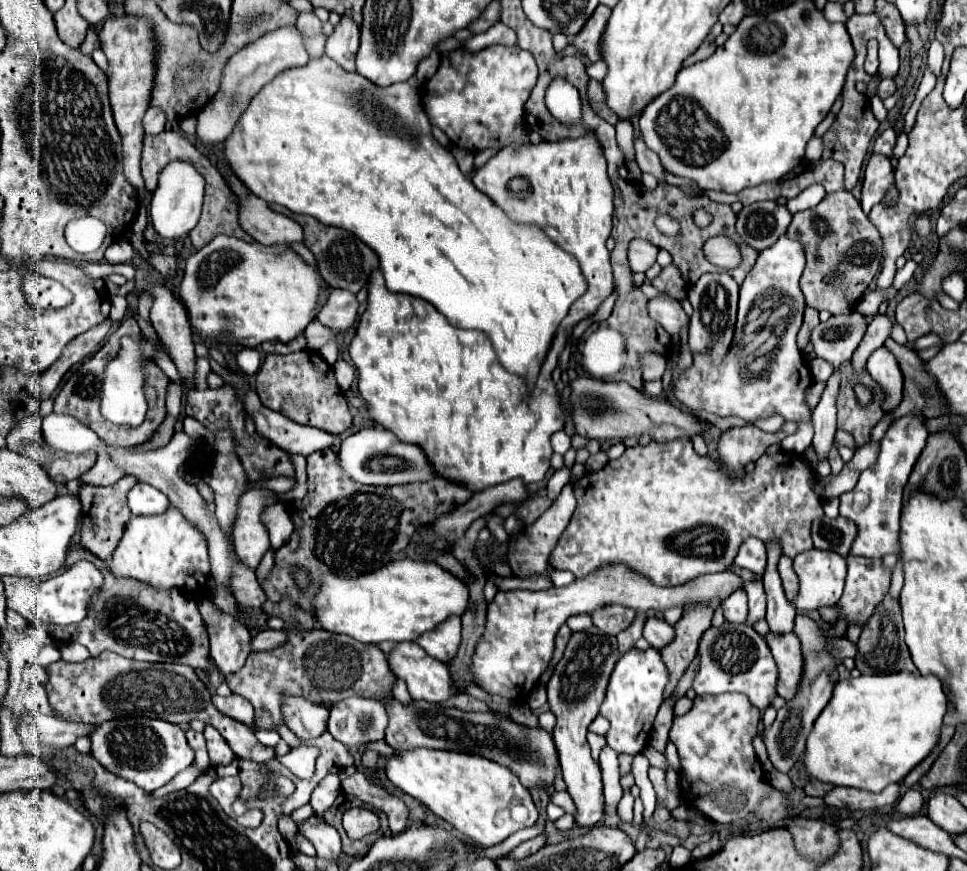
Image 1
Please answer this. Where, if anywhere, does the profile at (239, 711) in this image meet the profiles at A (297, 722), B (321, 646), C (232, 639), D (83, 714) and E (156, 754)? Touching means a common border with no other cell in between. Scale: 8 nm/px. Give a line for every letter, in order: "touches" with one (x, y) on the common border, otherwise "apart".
A: apart
B: touches (250, 702)
C: apart
D: touches (227, 714)
E: apart

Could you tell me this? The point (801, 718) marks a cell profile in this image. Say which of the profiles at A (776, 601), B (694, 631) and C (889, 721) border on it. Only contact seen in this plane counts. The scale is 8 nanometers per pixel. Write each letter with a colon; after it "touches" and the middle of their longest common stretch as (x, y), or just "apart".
A: touches (793, 623)
B: apart
C: touches (815, 720)

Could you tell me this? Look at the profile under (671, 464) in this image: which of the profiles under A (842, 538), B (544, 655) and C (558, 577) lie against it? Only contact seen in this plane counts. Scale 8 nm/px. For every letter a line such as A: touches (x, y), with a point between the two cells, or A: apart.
A: touches (810, 530)
B: touches (648, 577)
C: touches (566, 569)

